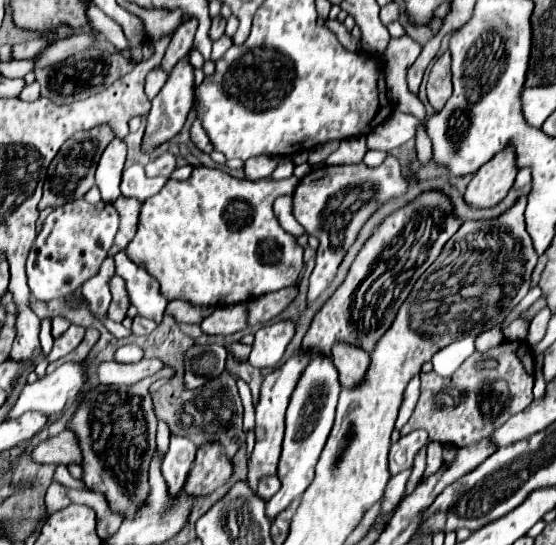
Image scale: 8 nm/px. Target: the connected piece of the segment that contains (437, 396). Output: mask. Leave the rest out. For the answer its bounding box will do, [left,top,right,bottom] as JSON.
[400,341,534,447]

